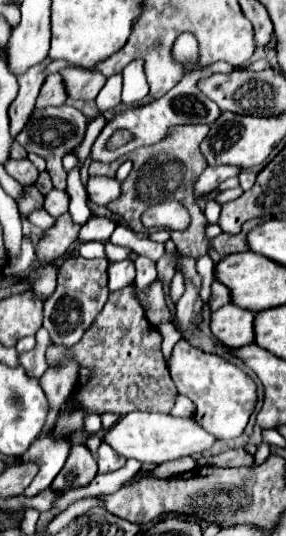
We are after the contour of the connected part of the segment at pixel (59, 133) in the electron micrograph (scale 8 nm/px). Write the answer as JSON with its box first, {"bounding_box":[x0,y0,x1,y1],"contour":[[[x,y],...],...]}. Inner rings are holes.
{"bounding_box":[16,104,88,190],"contour":[[[68,104],[58,106],[58,108],[46,106],[46,108],[32,112],[30,120],[22,128],[22,132],[16,136],[16,140],[18,140],[18,144],[22,144],[26,148],[26,152],[34,152],[34,154],[42,156],[48,164],[48,172],[52,172],[54,188],[66,190],[66,170],[60,160],[68,150],[72,150],[74,146],[78,146],[82,142],[84,132],[86,132],[86,124],[88,124],[86,116]],[[54,172],[60,172],[60,176],[54,176]]]}

